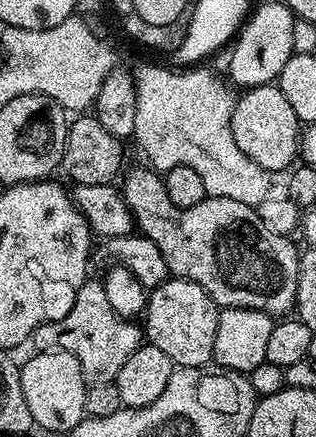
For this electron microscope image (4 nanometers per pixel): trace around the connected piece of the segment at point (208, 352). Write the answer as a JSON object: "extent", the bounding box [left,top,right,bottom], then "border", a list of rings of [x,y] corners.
{"extent":[144,276,220,369],"border":[[[171,276],[170,280],[160,283],[160,287],[149,290],[146,299],[146,311],[144,314],[144,337],[147,342],[156,347],[160,347],[160,351],[164,351],[164,355],[168,355],[168,359],[174,362],[175,366],[183,369],[200,369],[209,366],[214,361],[214,344],[216,343],[216,323],[218,322],[218,315],[220,306],[215,303],[208,295],[208,291],[204,291],[204,287],[200,287],[195,281],[189,281],[183,277]]]}

